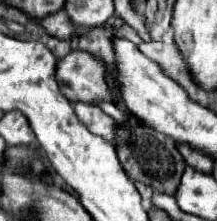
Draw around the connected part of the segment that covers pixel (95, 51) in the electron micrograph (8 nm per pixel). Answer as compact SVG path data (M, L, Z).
M92 29L86 35L80 37L80 49L94 55L94 57L104 57L106 61L106 69L110 69L110 65L114 65L114 53L112 53L112 31L110 29Z

